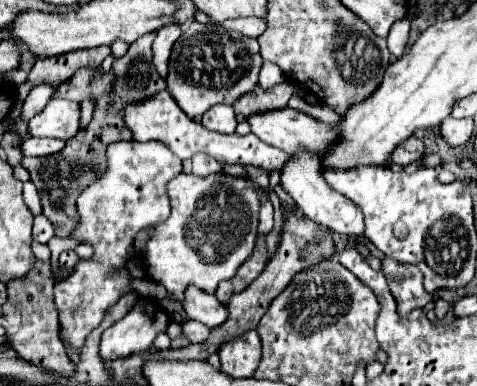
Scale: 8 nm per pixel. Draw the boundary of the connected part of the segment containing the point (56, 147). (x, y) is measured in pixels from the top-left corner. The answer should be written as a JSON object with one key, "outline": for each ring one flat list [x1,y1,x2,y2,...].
{"outline":[[29,138,21,142,21,152,23,156,49,156,63,150,63,146,65,142,55,138]]}

